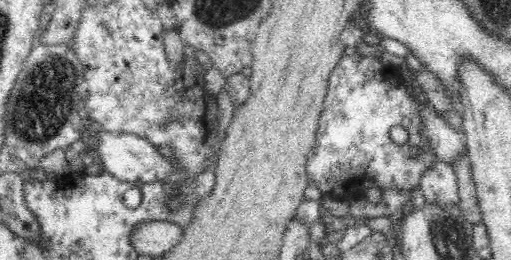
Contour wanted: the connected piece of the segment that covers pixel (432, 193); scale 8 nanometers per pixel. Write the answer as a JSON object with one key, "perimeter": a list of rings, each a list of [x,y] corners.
{"perimeter":[[[435,161],[435,165],[428,169],[421,177],[420,190],[431,202],[445,209],[453,209],[460,203],[459,186],[457,185],[457,174],[451,164]]]}

